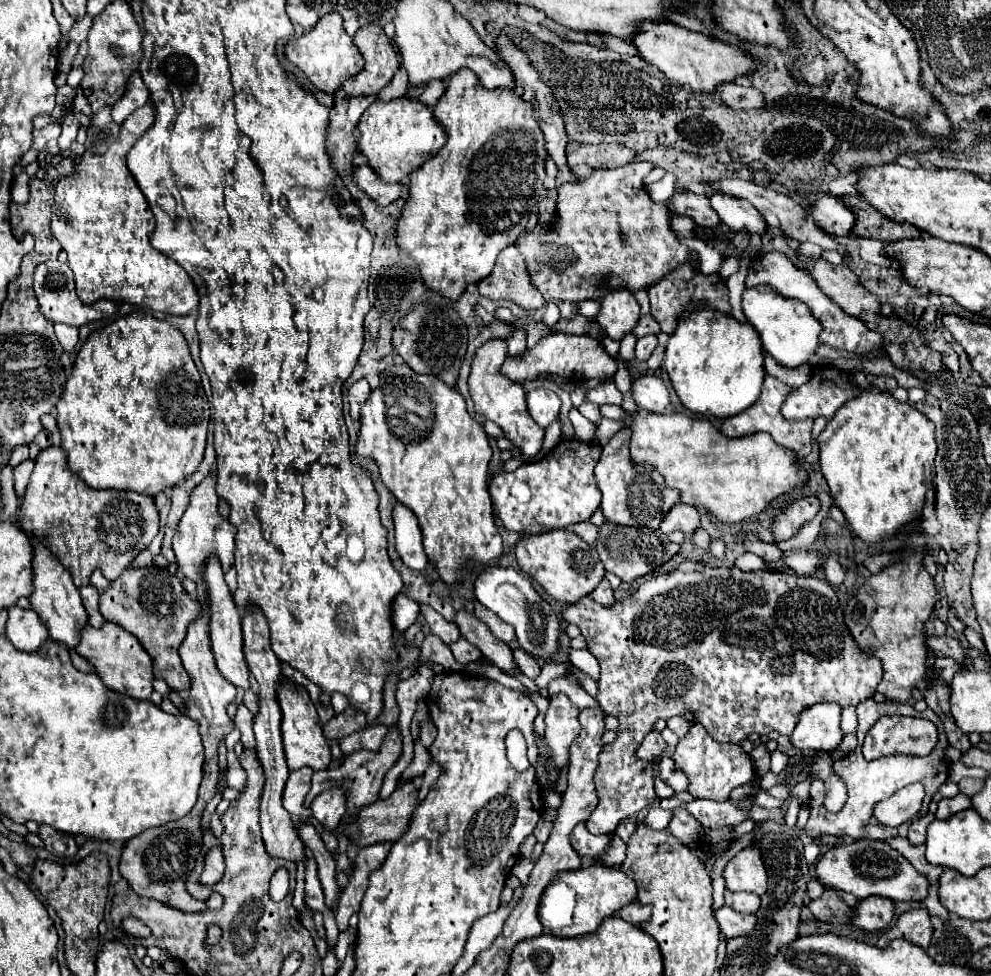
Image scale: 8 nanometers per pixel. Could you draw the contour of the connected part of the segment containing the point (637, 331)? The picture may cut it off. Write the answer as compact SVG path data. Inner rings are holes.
M644 315L644 317L638 319L638 323L632 329L632 333L636 337L644 337L644 335L650 335L650 333L660 333L660 327L658 327L658 323L650 315Z

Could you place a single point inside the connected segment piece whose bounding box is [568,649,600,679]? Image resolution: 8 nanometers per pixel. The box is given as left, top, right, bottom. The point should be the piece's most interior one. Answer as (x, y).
(583, 660)

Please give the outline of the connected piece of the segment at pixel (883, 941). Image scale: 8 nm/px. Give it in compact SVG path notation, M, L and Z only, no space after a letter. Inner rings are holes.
M926 909L906 911L906 913L898 915L896 921L892 923L892 927L880 937L878 947L888 947L894 939L906 937L914 945L918 945L922 949L928 949L932 933L934 933L934 927L930 923L930 915L928 915Z

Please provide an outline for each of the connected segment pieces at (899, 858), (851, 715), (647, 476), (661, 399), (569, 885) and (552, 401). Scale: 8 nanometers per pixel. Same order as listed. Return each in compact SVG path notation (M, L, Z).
M858 839L850 843L842 843L826 851L816 863L816 881L820 881L826 889L838 889L844 893L852 893L858 899L866 899L872 895L890 897L894 901L922 901L928 895L928 879L922 877L910 861L892 849L884 841Z
M846 707L842 709L842 731L856 735L858 719L856 719L856 707Z
M624 427L602 449L602 457L600 457L596 471L594 471L596 483L602 491L600 509L610 523L658 529L664 515L670 511L670 507L674 507L674 503L680 503L680 493L676 489L666 487L664 477L658 471L632 463L630 435L632 435L632 431L628 427Z
M646 375L632 381L632 393L638 407L650 413L664 413L670 407L670 391L660 377Z
M590 865L570 871L570 875L558 875L558 879L554 879L554 883L546 889L546 895L542 895L538 917L546 933L556 937L578 937L594 933L606 917L616 915L622 907L634 903L636 899L636 883L626 877L624 871L616 867Z
M532 389L528 391L528 411L532 415L532 419L540 425L540 427L548 427L552 421L556 421L558 413L560 413L560 397L548 389Z

